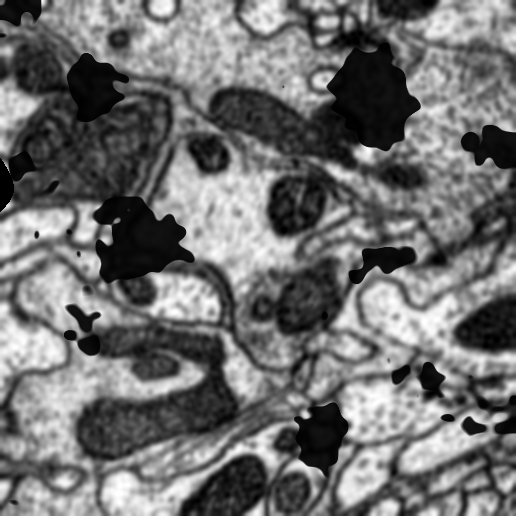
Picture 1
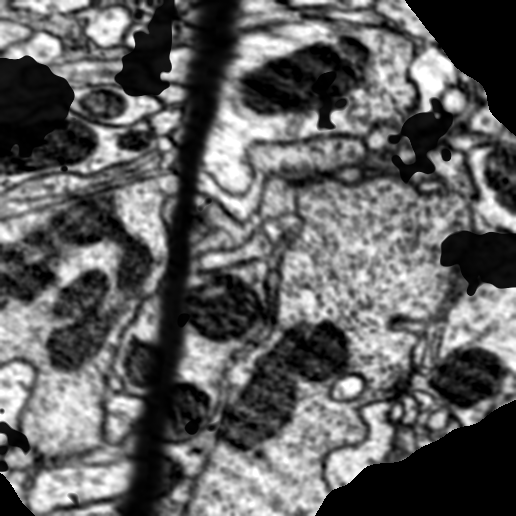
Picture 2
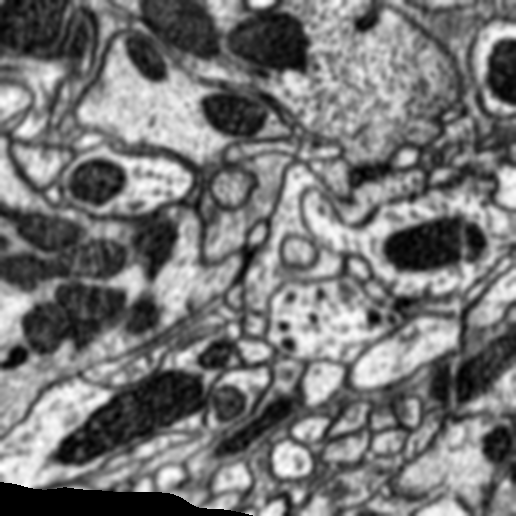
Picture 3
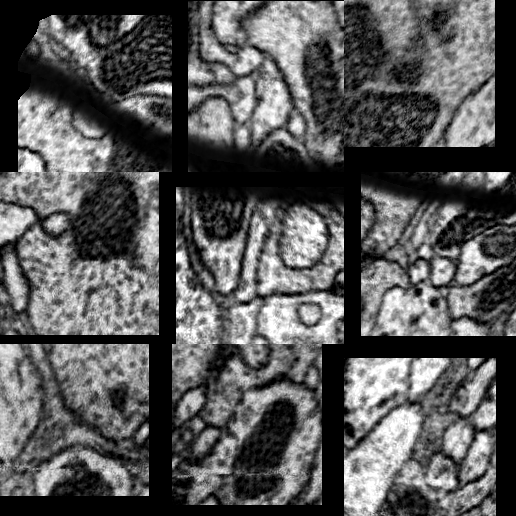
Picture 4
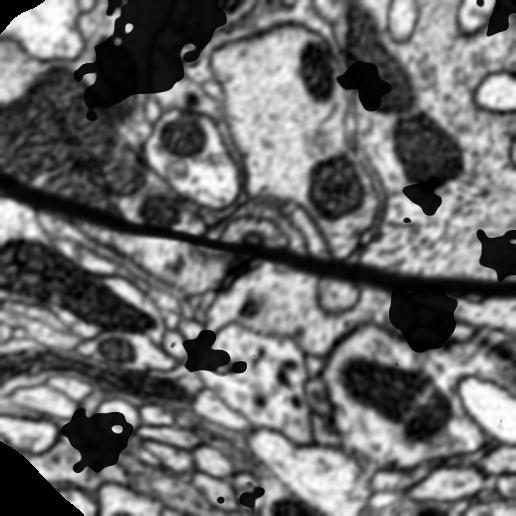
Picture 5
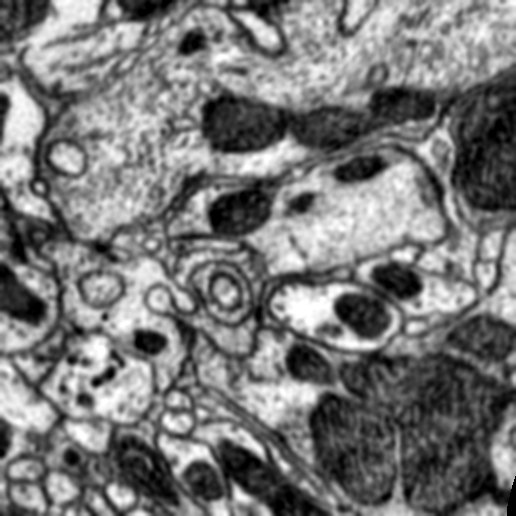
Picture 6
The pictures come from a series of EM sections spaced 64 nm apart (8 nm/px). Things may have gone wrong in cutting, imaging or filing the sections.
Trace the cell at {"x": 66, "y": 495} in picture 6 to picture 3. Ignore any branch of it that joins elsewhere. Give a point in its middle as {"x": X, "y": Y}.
{"x": 382, "y": 418}

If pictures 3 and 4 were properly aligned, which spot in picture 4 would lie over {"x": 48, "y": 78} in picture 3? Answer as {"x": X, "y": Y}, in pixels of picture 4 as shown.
{"x": 206, "y": 59}

